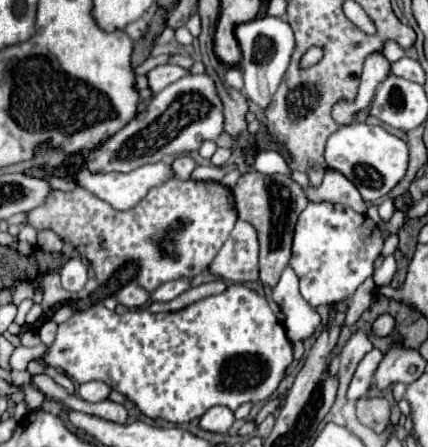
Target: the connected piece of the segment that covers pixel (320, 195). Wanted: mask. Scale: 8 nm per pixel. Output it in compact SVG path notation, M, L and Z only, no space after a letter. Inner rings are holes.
M327 171L323 183L319 185L319 189L305 187L305 195L311 201L329 201L329 203L349 205L357 213L365 213L367 211L367 203L359 195L357 187L347 177L341 177L341 173L329 173Z

